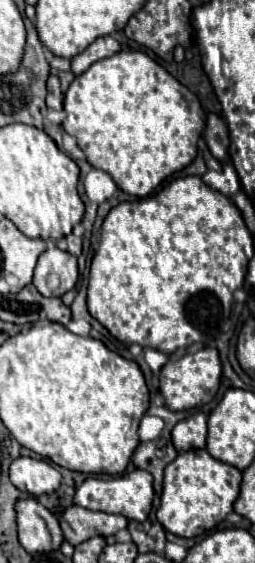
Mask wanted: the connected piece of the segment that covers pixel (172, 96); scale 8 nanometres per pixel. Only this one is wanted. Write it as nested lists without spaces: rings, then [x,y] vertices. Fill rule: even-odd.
[[[126,50],[126,52],[116,52],[114,56],[108,56],[108,58],[102,58],[100,62],[94,62],[84,74],[76,76],[72,80],[72,84],[68,86],[66,94],[64,94],[64,112],[66,112],[66,118],[62,122],[62,128],[72,134],[76,140],[78,140],[78,146],[82,148],[82,152],[86,154],[88,162],[94,166],[94,168],[100,168],[104,172],[108,172],[112,176],[112,180],[116,182],[116,186],[120,190],[124,190],[126,194],[132,194],[132,196],[138,196],[138,198],[144,198],[148,194],[152,194],[162,180],[166,180],[168,176],[172,176],[174,172],[180,172],[182,168],[186,168],[194,158],[196,158],[196,144],[198,144],[198,138],[204,130],[204,124],[206,124],[206,114],[196,98],[194,92],[190,92],[184,84],[180,84],[172,74],[168,74],[158,62],[154,62],[148,54],[140,52],[140,50]]]

